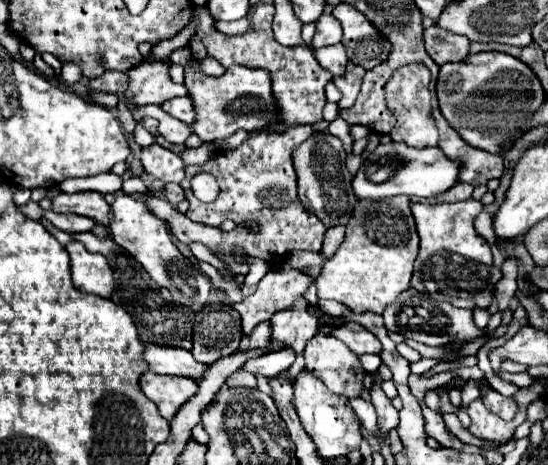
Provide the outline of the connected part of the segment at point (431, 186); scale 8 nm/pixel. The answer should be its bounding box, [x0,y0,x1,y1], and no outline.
[353,141,461,200]

